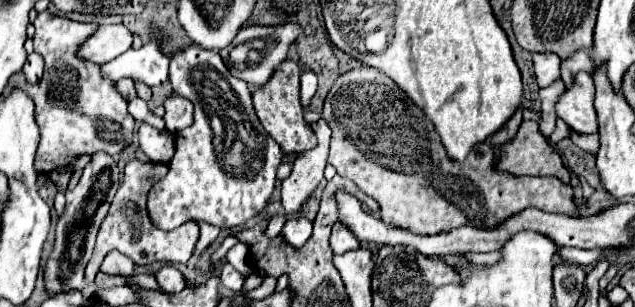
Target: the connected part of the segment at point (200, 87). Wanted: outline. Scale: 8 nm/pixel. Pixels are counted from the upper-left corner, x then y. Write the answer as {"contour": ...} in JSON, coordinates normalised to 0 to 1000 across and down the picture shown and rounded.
{"contour":[[[299,150],[268,195],[268,274],[277,306],[306,339],[306,404],[277,436],[277,502],[268,521],[268,554],[233,625],[233,704],[239,730],[252,749],[274,749],[296,717],[321,717],[356,749],[406,704],[435,606],[435,547],[447,502],[413,417],[397,345],[391,274],[362,248],[340,169],[315,150]]]}

